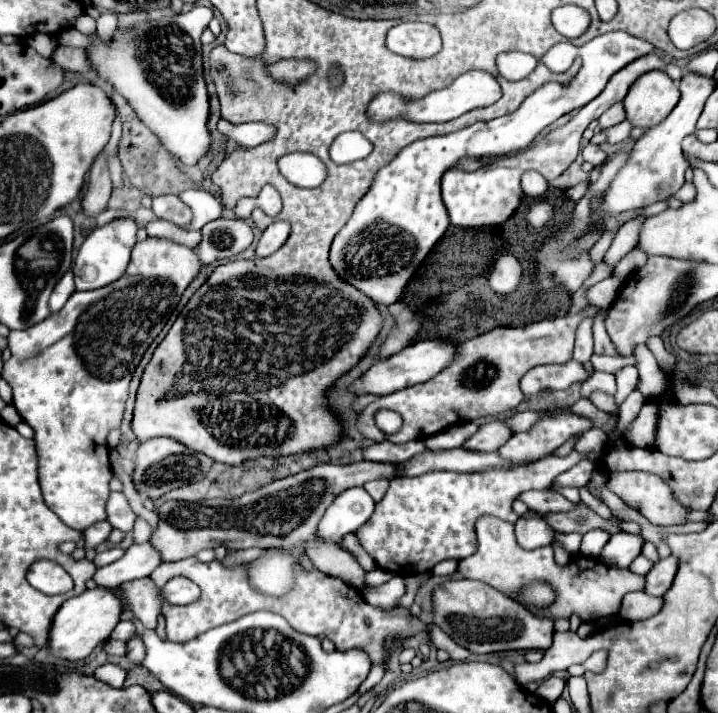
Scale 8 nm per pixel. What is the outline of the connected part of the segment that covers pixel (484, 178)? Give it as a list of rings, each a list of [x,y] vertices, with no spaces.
[[[654,53],[644,55],[642,59],[636,59],[634,63],[630,63],[630,67],[622,67],[622,71],[612,75],[608,85],[604,87],[604,91],[596,99],[592,99],[588,105],[584,105],[576,113],[576,117],[572,117],[566,125],[558,127],[556,131],[548,133],[536,145],[532,145],[520,153],[506,155],[498,161],[492,161],[490,165],[486,165],[478,171],[472,171],[472,173],[460,171],[460,169],[446,171],[442,177],[442,199],[444,199],[444,205],[448,209],[452,225],[456,225],[456,227],[488,227],[488,225],[504,223],[520,207],[520,203],[524,199],[524,191],[520,187],[520,177],[526,171],[530,171],[530,169],[540,171],[540,175],[544,175],[548,181],[562,175],[566,171],[566,167],[576,159],[576,155],[580,151],[580,137],[582,137],[584,129],[588,127],[588,123],[598,119],[614,103],[622,101],[626,97],[630,85],[640,75],[644,75],[652,69],[664,69],[664,67],[666,67],[666,61],[660,59],[658,55],[654,55]]]

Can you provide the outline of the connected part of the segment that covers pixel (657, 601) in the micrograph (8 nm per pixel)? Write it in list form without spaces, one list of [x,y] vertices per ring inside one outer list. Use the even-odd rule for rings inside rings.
[[[630,593],[626,595],[626,599],[622,599],[622,607],[618,617],[624,621],[642,621],[648,619],[652,615],[656,615],[664,605],[662,597],[650,597],[640,593]]]

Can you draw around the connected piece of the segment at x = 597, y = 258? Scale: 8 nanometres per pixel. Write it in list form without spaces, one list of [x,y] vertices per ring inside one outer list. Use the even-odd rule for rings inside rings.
[[[604,231],[604,235],[596,241],[596,245],[592,247],[592,253],[590,253],[590,257],[592,257],[594,263],[600,263],[604,259],[604,253],[608,251],[608,245],[612,243],[614,235],[616,235],[616,231]]]

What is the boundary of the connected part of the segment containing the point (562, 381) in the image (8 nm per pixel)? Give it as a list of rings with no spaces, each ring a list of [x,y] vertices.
[[[568,361],[564,365],[542,365],[532,371],[528,371],[522,377],[520,389],[526,397],[538,395],[538,391],[550,387],[550,389],[568,389],[576,381],[584,381],[588,377],[586,369],[578,361]]]

